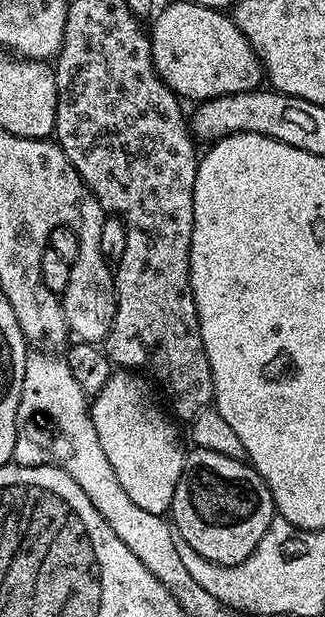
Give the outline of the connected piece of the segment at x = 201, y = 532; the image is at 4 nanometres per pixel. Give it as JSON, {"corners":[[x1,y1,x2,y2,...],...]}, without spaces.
{"corners":[[196,448,186,453,185,467,173,497,171,522,179,537,187,540,199,556,224,566,247,560,255,552,255,544,263,540,263,532,267,532,273,517,271,492,248,461]]}

